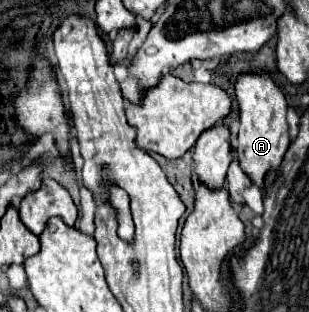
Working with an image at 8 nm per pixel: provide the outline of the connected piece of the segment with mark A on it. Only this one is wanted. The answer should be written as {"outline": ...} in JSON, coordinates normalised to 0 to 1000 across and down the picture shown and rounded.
{"outline":[[[796,234],[764,260],[764,317],[777,337],[777,420],[770,420],[770,522],[809,580],[854,612],[867,554],[893,548],[919,510],[919,490],[939,465],[932,394],[926,394],[926,311],[913,285],[880,260],[880,247],[848,234]]]}

